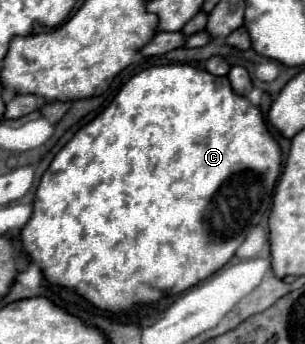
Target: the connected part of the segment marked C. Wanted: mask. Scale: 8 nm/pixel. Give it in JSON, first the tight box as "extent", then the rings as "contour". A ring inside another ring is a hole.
{"extent":[21,65,281,315],"contour":[[[191,65],[149,67],[149,69],[143,69],[141,73],[133,75],[133,77],[123,85],[123,89],[115,95],[115,99],[109,103],[109,107],[107,107],[103,113],[99,113],[91,123],[87,123],[83,129],[79,129],[79,131],[75,133],[75,137],[55,155],[53,163],[49,165],[49,169],[45,171],[45,175],[41,177],[41,183],[39,183],[39,187],[37,187],[35,201],[33,201],[33,215],[31,215],[31,219],[27,221],[27,225],[21,229],[21,245],[23,245],[23,251],[25,251],[25,255],[29,257],[29,261],[35,263],[35,265],[43,271],[43,277],[45,277],[49,283],[75,291],[77,295],[81,295],[85,301],[89,301],[89,303],[91,303],[93,307],[97,307],[97,309],[103,309],[103,311],[109,311],[109,313],[115,313],[115,315],[129,315],[129,313],[135,311],[137,307],[151,305],[151,303],[157,303],[157,301],[163,299],[163,297],[183,293],[183,291],[187,291],[189,287],[195,287],[197,283],[209,279],[215,271],[219,271],[219,269],[235,255],[235,251],[239,249],[239,245],[245,241],[247,233],[263,219],[267,207],[271,205],[271,195],[273,195],[273,189],[275,189],[275,183],[277,183],[279,173],[281,173],[281,147],[277,145],[277,141],[275,141],[275,139],[271,137],[271,133],[267,131],[267,125],[265,125],[265,121],[263,121],[263,115],[261,115],[259,107],[253,107],[253,105],[247,101],[247,97],[237,95],[237,93],[231,89],[227,77],[215,77],[215,75],[207,73],[207,71],[195,69],[195,67],[191,67]]]}

